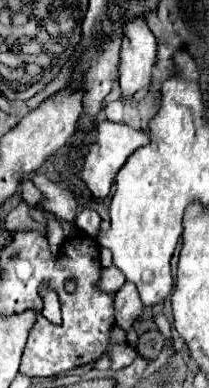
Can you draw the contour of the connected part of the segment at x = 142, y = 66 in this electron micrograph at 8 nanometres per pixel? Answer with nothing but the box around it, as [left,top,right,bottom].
[121,18,157,100]

